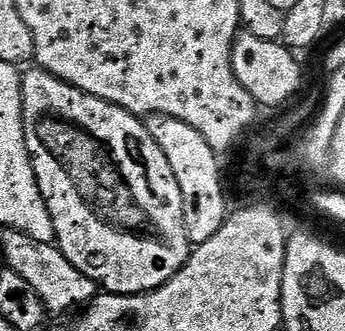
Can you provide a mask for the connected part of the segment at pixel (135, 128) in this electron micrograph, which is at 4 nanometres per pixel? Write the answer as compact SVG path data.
M39 67L29 68L23 74L20 86L22 87L22 103L24 104L24 134L26 147L32 157L34 175L38 179L38 187L42 191L42 199L52 216L54 231L56 232L55 244L70 259L70 263L82 275L86 275L97 286L103 287L109 293L148 293L151 289L162 287L175 273L182 271L194 248L192 240L188 237L186 223L184 222L184 204L182 191L178 187L178 179L174 179L174 171L170 171L170 163L166 163L166 155L158 143L150 135L147 124L134 113L127 113L122 107L106 103L89 93L83 93L78 87L50 75Z

